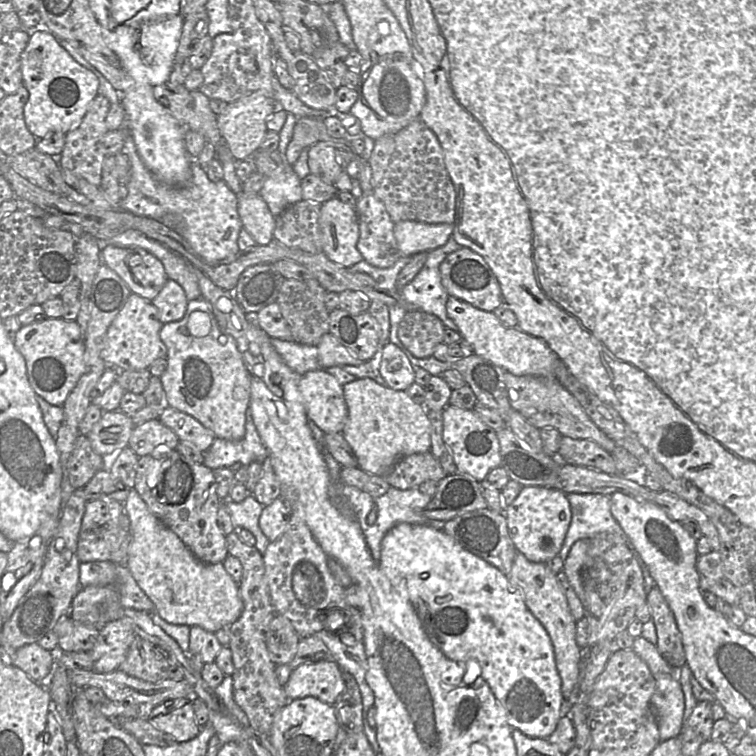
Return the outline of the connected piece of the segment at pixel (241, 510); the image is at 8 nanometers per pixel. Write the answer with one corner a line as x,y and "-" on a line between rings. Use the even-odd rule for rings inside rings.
249,494
240,503
227,501
227,507
234,527
249,530
256,538
255,547
264,555
270,543
259,526
259,518
264,506
252,494

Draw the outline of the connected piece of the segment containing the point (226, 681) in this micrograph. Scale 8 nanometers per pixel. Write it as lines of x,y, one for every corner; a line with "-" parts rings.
225,675
222,683
213,691
226,710
226,713
211,710
209,713
209,720
219,738
220,747
228,742
245,743
252,728
247,715
234,701
232,677

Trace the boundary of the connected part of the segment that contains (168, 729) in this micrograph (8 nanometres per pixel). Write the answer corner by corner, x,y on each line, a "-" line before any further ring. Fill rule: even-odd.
191,702
166,715
150,719
150,723
154,728
171,735
179,743
195,738
200,732

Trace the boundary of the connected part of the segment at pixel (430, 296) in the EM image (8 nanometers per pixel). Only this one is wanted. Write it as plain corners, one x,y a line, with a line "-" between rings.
451,236
444,245
429,251
421,270
401,289
401,296
418,310
436,315
445,327
457,332
456,323
447,314
449,295
442,285
439,266
448,254
461,247

